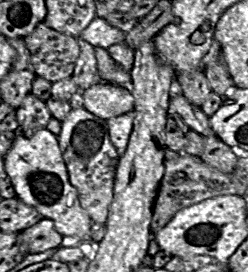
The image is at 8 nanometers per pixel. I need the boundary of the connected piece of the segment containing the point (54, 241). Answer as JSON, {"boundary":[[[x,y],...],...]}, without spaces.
{"boundary":[[[43,218],[33,226],[17,233],[18,244],[25,253],[38,253],[47,249],[57,249],[61,246],[63,236],[55,229],[51,219]]]}

